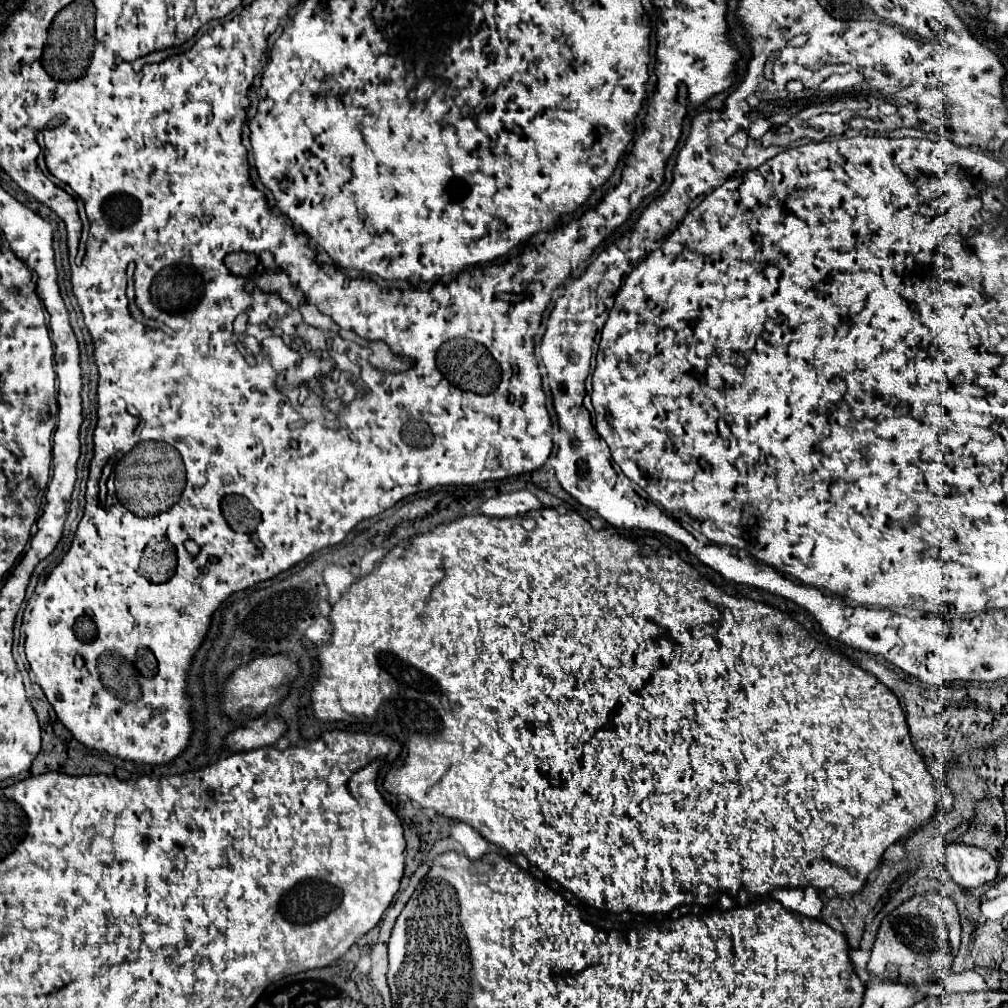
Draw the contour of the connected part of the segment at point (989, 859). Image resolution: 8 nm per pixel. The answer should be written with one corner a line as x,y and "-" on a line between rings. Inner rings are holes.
965,843
945,845
943,867
949,871
951,879
965,889
985,885
997,877
997,859
985,849

